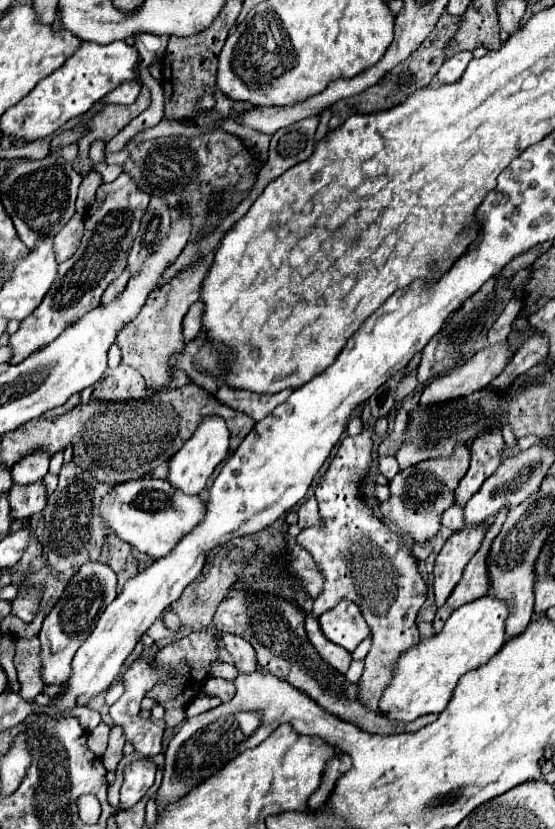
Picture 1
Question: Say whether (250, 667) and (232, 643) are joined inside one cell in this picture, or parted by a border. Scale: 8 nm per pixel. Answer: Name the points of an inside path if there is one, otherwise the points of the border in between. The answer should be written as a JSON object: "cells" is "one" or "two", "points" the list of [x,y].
{"cells":"one","points":[[247,655],[233,650]]}

